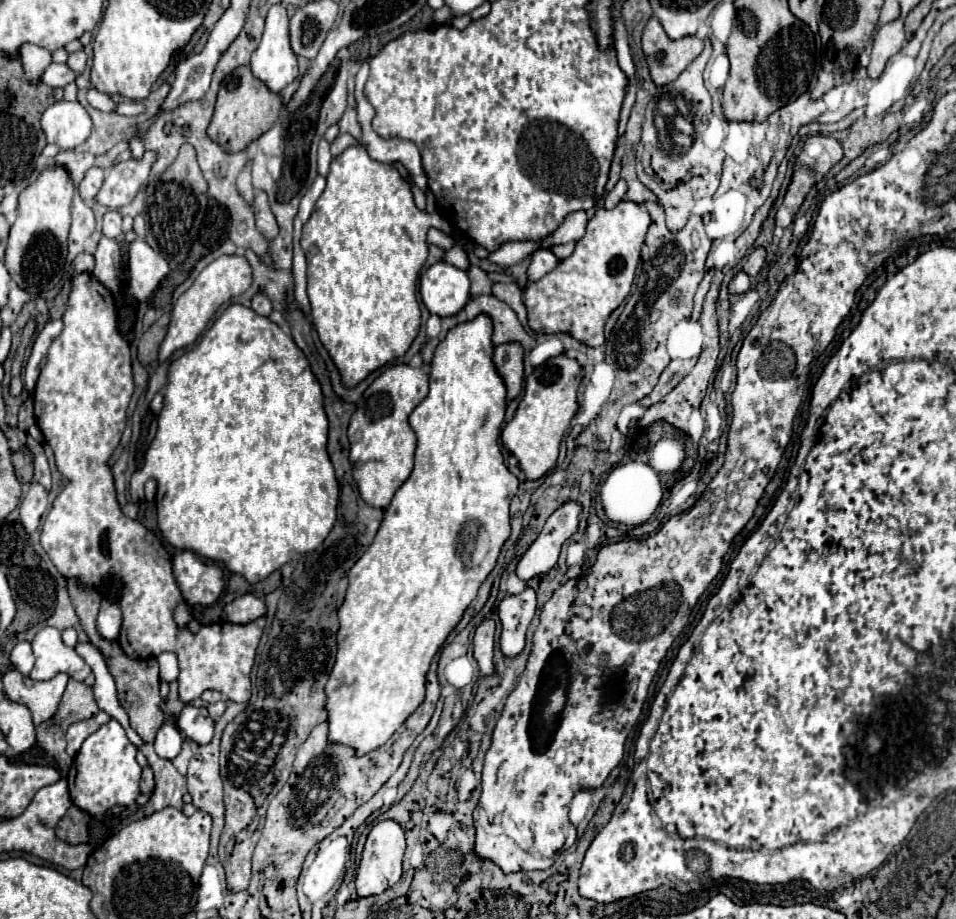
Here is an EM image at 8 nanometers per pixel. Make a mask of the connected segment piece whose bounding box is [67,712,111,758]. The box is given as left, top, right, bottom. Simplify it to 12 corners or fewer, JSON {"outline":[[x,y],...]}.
{"outline":[[99,712],[67,730],[67,754],[75,758],[83,740],[111,716]]}

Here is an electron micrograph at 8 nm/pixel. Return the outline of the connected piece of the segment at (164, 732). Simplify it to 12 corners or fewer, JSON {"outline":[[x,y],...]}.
{"outline":[[163,724],[155,738],[159,758],[173,760],[185,736],[175,724]]}

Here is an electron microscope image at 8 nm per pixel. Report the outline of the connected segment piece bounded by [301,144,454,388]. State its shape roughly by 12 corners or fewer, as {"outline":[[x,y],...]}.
{"outline":[[363,144],[303,226],[311,318],[345,386],[419,334],[427,232]]}

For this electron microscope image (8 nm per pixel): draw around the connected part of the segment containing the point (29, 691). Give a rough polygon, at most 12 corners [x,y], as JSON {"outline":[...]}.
{"outline":[[15,668],[3,674],[5,696],[27,704],[39,726],[39,708],[59,708],[69,682],[57,674],[31,680]]}

